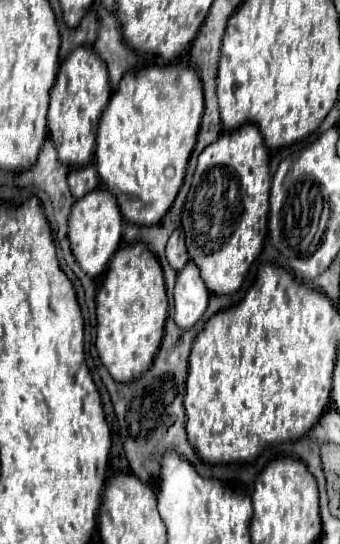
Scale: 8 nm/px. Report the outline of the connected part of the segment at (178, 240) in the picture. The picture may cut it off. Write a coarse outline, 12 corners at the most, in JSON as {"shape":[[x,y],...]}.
{"shape":[[175,228],[167,242],[167,260],[179,272],[189,260],[183,230]]}

